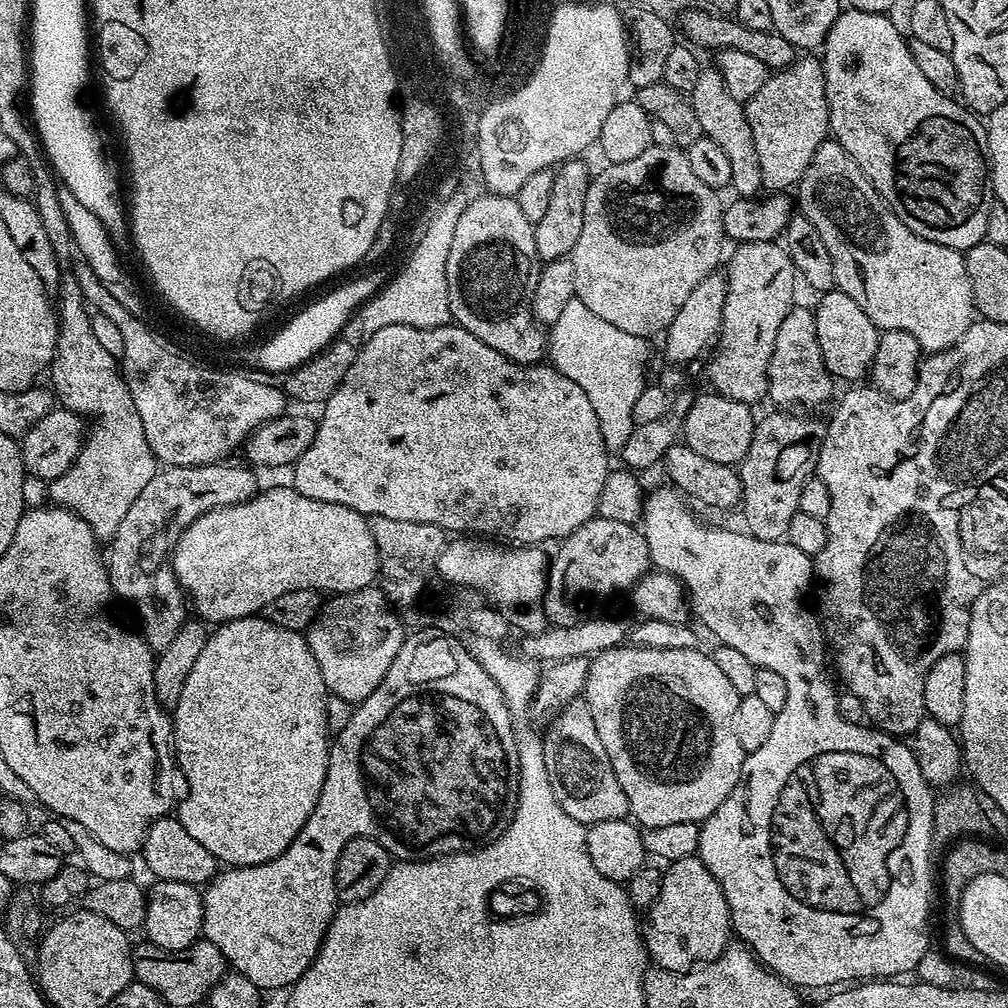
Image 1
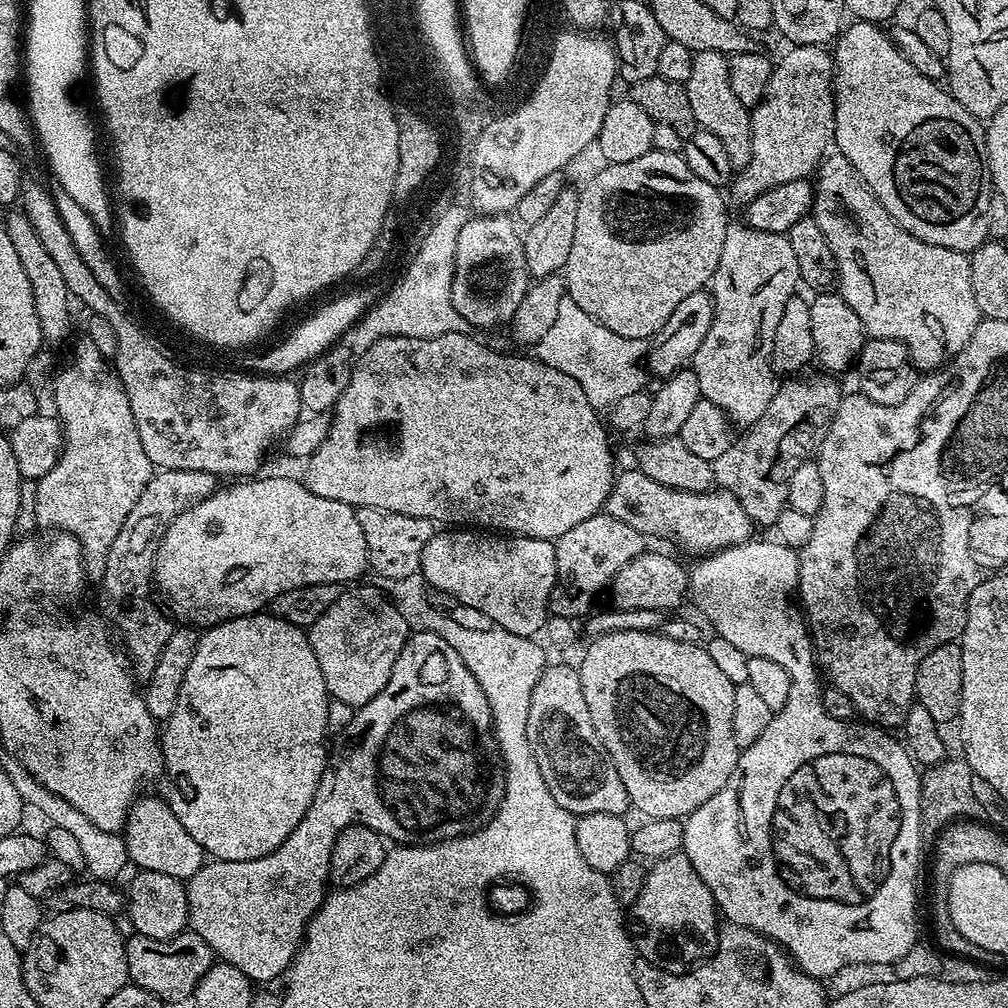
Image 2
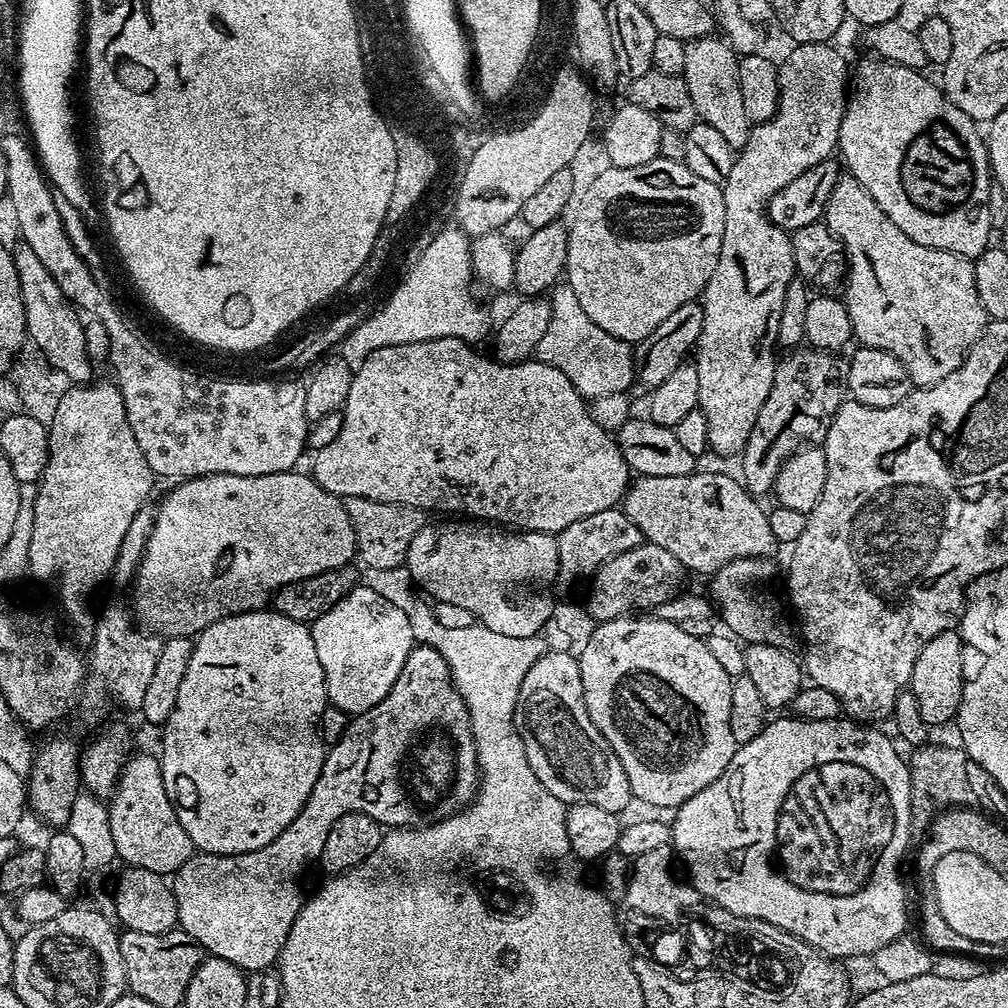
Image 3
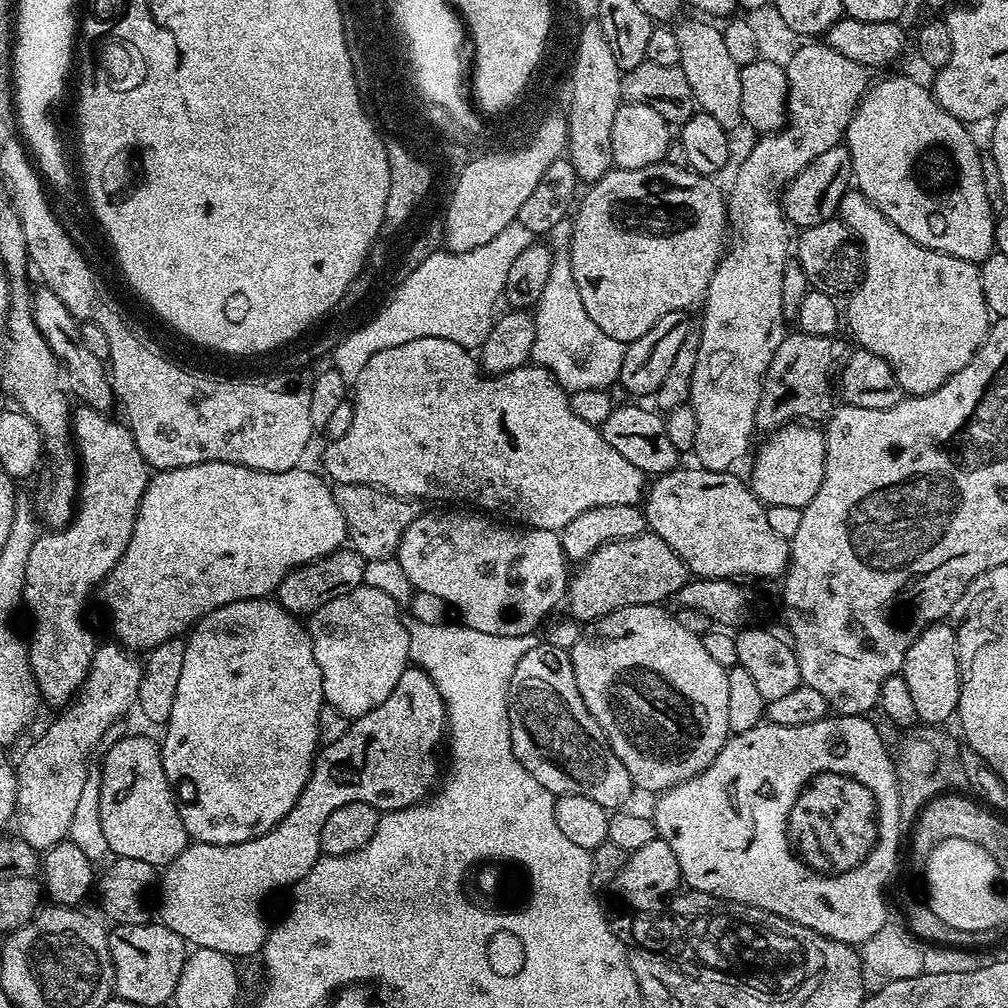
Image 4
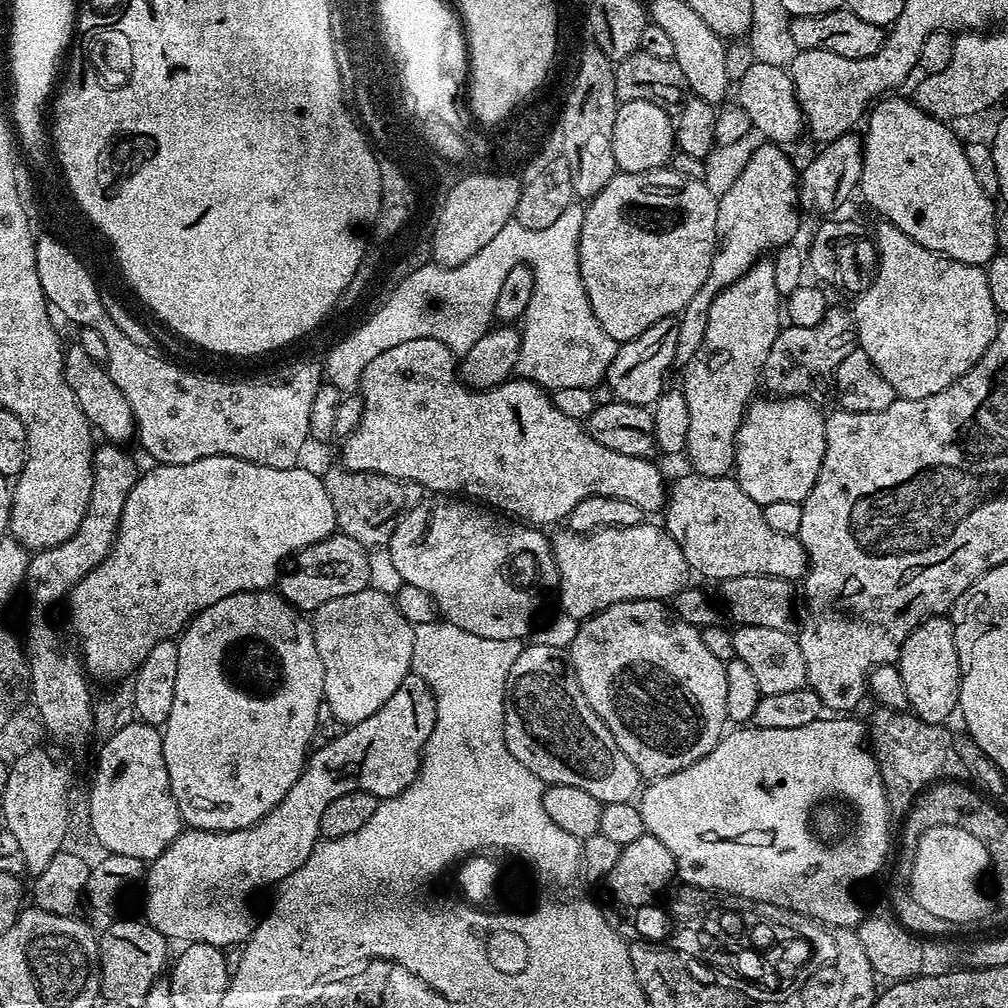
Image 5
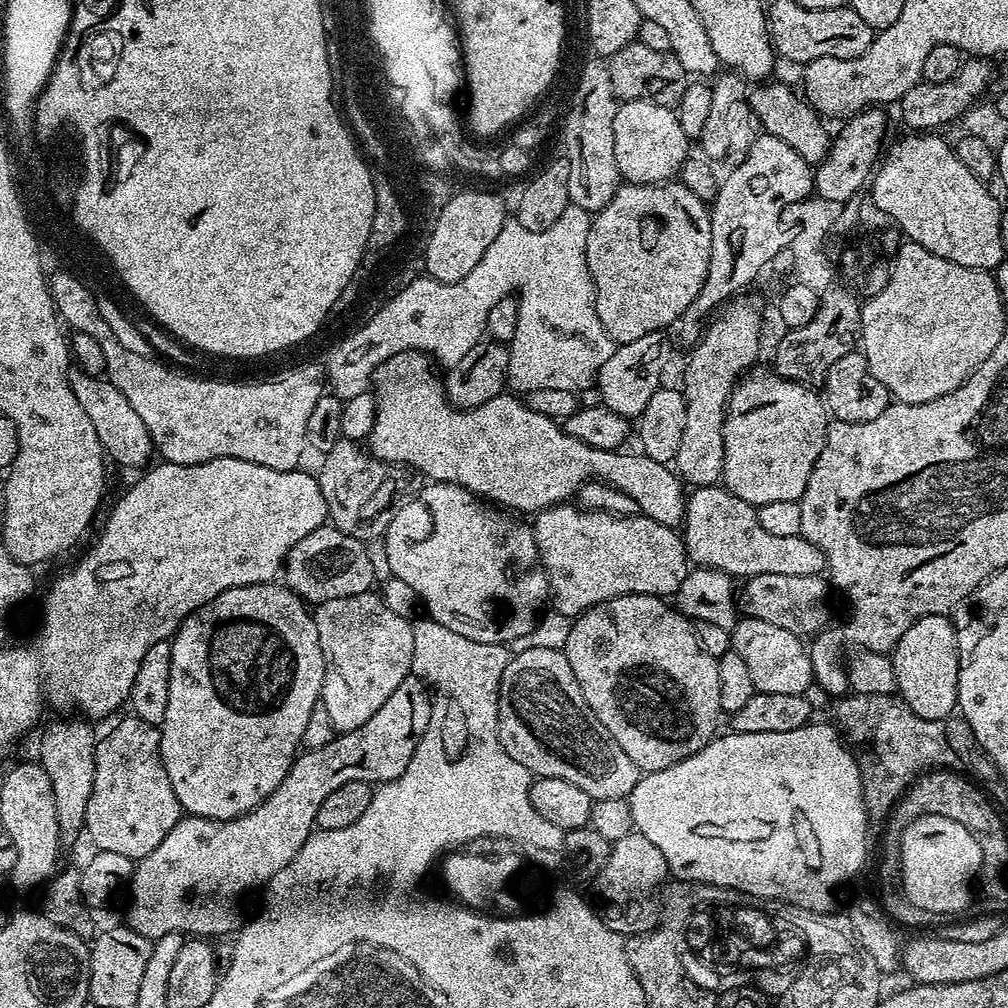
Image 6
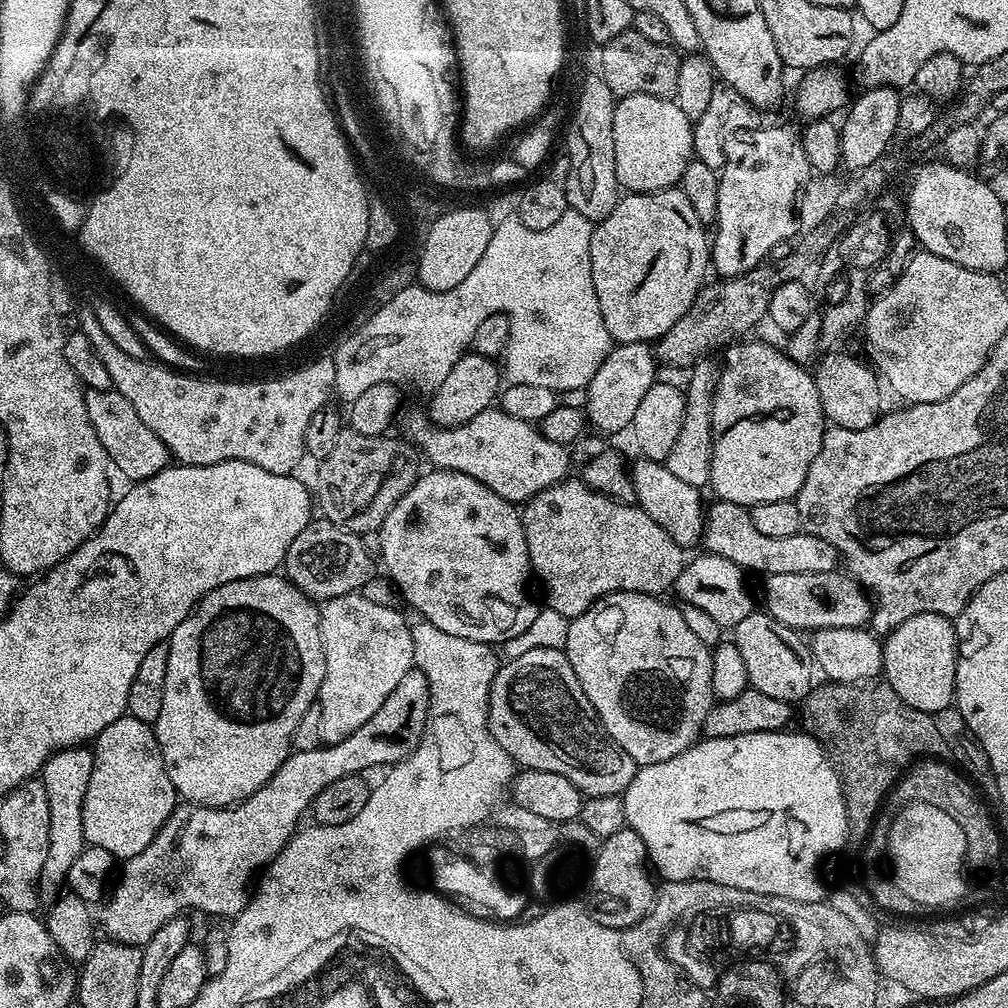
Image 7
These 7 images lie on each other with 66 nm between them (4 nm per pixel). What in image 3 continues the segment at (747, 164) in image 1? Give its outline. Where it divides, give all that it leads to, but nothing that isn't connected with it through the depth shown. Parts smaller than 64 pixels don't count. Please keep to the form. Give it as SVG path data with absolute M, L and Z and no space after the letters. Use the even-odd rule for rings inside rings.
M719 35L703 36L686 43L686 70L683 77L686 90L690 90L690 99L694 101L699 123L714 126L714 130L718 130L718 134L722 134L722 139L730 142L734 150L746 146L754 127L752 120L746 118L746 109L742 103L742 90L738 86L739 65L736 53L728 41Z

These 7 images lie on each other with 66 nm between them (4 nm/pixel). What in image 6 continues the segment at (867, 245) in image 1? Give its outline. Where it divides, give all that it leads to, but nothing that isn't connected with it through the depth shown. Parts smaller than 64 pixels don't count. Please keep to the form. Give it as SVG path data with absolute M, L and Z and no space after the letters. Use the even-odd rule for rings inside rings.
M906 242L891 257L882 290L863 301L858 348L864 353L870 374L886 386L893 401L901 404L930 402L962 386L968 375L990 358L1006 326L1004 312L1006 305L998 294L996 277L991 271L958 266L958 262L950 262L922 246Z

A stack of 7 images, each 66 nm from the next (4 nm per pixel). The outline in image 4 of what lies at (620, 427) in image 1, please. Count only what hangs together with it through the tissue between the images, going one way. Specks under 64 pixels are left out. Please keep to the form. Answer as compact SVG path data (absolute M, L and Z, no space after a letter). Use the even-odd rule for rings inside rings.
M560 250L557 256L555 253L546 290L542 290L542 298L534 306L534 315L536 333L531 359L539 367L548 369L565 392L571 394L595 388L608 390L613 387L611 384L615 385L619 381L626 345L610 338L610 334L605 334L603 330L598 330L590 314L586 314L567 251Z

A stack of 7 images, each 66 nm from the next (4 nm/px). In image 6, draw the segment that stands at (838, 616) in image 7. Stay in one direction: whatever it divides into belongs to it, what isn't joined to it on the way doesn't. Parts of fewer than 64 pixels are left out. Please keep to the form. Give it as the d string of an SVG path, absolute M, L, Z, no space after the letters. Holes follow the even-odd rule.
M758 574L747 577L738 588L738 608L744 616L762 618L801 638L812 638L829 627L832 612L828 609L830 584L823 575Z

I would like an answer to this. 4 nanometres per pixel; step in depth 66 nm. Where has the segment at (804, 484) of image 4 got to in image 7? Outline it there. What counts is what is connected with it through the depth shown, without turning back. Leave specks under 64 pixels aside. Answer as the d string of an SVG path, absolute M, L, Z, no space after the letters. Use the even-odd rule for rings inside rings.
M750 339L728 348L733 347L724 356L724 368L722 364L712 390L712 461L708 479L719 499L745 506L795 498L802 490L802 482L806 482L806 470L818 455L826 431L815 375L805 365L792 361L787 351L779 352L772 344Z

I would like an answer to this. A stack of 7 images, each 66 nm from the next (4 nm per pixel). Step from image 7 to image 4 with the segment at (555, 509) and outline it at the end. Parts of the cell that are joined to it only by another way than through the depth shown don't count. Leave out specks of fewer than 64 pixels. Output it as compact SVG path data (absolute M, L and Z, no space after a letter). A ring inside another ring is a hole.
M645 530L640 536L631 536L625 540L612 540L603 544L597 552L590 554L579 565L580 573L571 577L566 593L566 604L572 607L570 616L579 622L591 622L618 610L622 606L638 606L639 604L663 605L671 601L672 595L690 579L688 567L662 542L662 538Z

